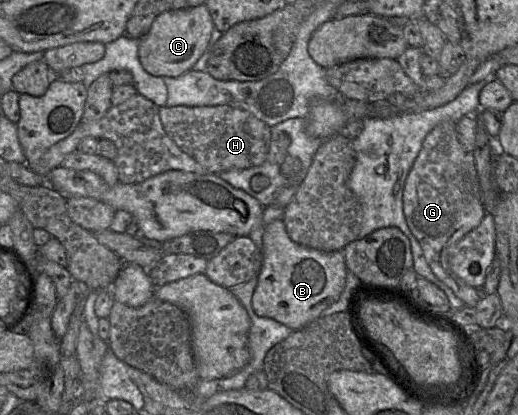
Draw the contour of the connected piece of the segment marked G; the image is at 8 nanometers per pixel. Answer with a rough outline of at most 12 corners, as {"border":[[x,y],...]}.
{"border":[[455,124],[425,137],[403,213],[433,274],[465,306],[484,296],[449,248],[486,214]]}

